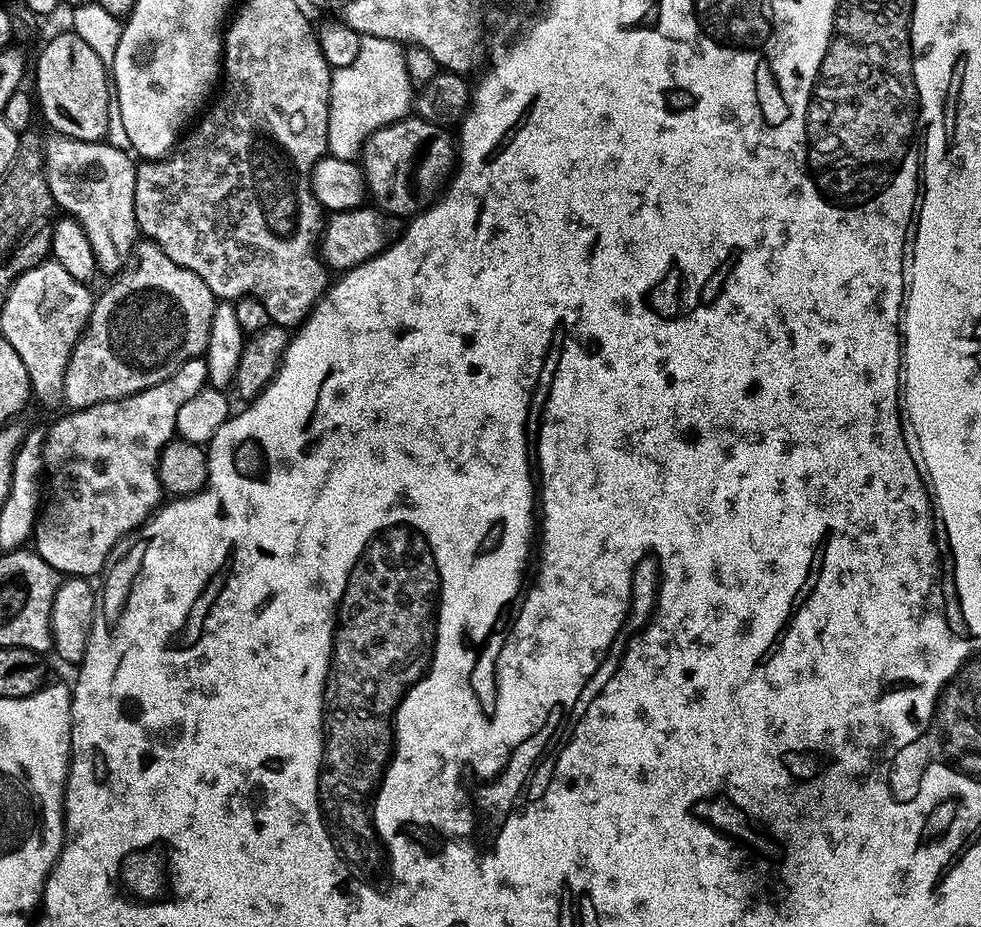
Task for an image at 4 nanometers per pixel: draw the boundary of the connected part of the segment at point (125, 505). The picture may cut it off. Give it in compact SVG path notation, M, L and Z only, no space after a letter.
M201 358L181 366L166 382L158 382L138 394L110 404L99 404L100 416L94 407L82 408L58 419L45 435L43 446L50 490L38 512L34 529L34 551L54 570L65 577L96 578L105 571L112 547L127 532L135 533L162 504L162 489L157 472L161 453L177 435L176 419L182 406L208 384L208 362Z

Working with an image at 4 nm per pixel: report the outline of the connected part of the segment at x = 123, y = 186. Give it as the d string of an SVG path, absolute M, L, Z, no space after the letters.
M59 134L49 137L43 141L42 175L48 183L52 204L86 230L97 269L101 273L119 273L129 263L138 243L134 214L136 164L133 157L123 147L115 148L109 142L82 142Z

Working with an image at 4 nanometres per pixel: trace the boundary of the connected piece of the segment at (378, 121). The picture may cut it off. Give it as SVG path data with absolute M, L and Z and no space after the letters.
M365 36L361 39L360 49L358 50L358 58L354 58L354 62L345 68L337 68L332 74L332 93L330 94L330 106L328 107L328 152L336 159L344 159L355 161L357 157L364 151L364 144L369 136L373 136L379 128L385 128L388 124L393 124L399 120L405 119L409 115L410 109L414 104L414 85L412 79L408 76L406 70L406 58L404 57L404 48L395 40L387 40L386 38L374 38L373 36Z

